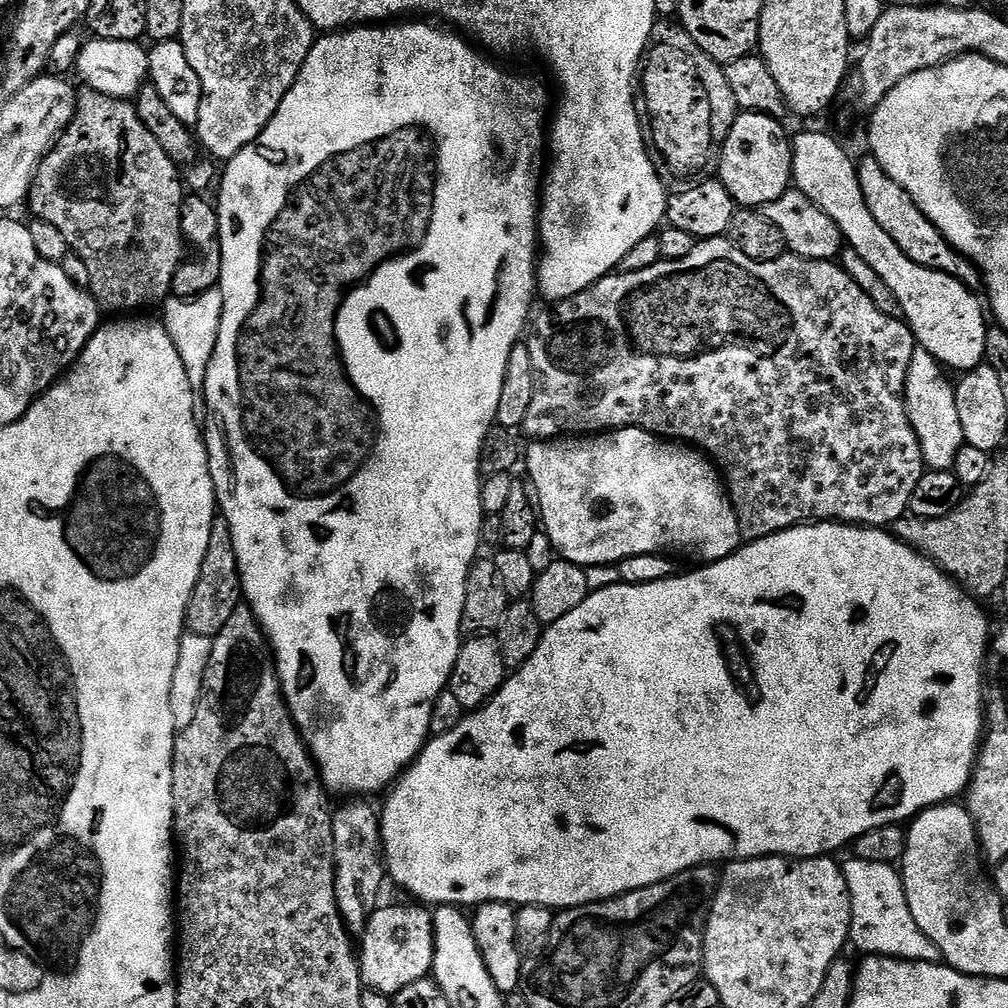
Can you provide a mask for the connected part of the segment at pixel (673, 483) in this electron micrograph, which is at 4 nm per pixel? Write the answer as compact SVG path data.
M618 428L599 434L584 434L579 438L557 438L555 440L538 440L529 443L526 448L526 464L528 460L528 476L532 479L534 500L538 505L538 516L542 521L543 531L548 533L553 549L563 559L572 564L591 566L593 564L614 564L630 558L632 555L672 554L670 552L685 552L693 556L696 562L711 562L726 558L731 552L741 547L742 537L736 511L732 509L732 501L726 495L721 473L715 463L705 453L689 446L687 443L673 442L668 438L652 435L641 428Z

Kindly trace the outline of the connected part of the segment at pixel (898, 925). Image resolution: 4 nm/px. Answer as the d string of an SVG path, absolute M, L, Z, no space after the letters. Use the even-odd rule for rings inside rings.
M849 858L843 861L842 867L852 907L851 947L869 956L893 956L899 960L931 964L941 959L938 946L934 946L934 942L930 942L930 938L918 930L914 914L910 914L910 902L906 902L904 883L893 865Z

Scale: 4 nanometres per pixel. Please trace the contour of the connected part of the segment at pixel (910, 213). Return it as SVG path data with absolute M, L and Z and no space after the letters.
M871 154L865 156L864 161L862 159L859 161L856 173L862 186L862 194L866 198L866 206L870 206L870 214L874 214L878 226L882 226L882 230L886 230L886 234L890 234L890 238L898 242L898 250L902 250L906 258L918 262L918 266L945 272L958 278L968 288L979 289L982 284L980 269L971 260L967 260L961 252L949 246L938 226L934 226L934 222L930 222L930 218L926 218L922 210L918 210L914 198L910 198L910 194L906 194L906 190L902 190L898 182L888 177L886 170L882 170L875 156Z

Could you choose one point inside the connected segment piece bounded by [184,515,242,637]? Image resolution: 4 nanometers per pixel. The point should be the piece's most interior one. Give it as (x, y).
(216, 595)

